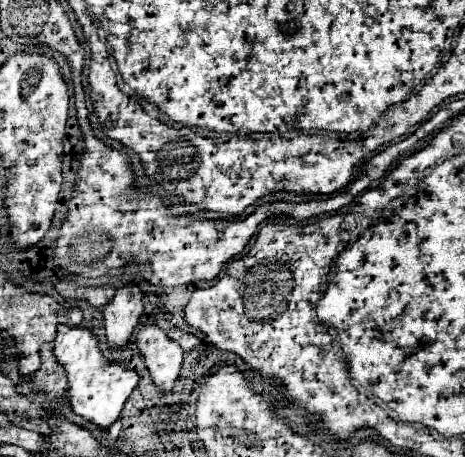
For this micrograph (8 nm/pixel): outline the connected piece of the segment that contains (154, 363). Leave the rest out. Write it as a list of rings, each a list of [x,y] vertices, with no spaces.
[[[144,323],[138,329],[136,343],[146,361],[152,381],[164,391],[170,391],[174,387],[174,381],[180,377],[184,359],[182,347],[174,343],[174,339],[168,339],[168,335],[154,323]]]

